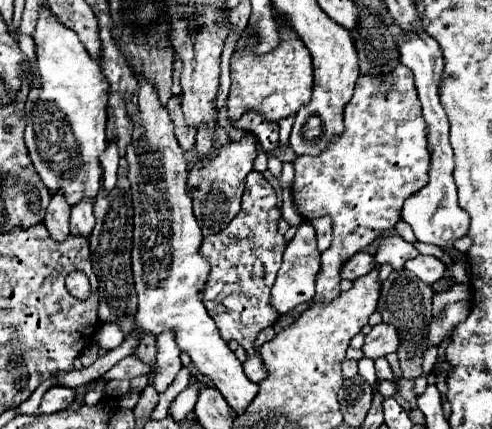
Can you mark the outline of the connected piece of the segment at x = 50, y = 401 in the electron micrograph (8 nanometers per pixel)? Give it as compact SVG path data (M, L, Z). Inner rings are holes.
M52 387L42 397L40 413L56 413L56 411L62 411L64 407L68 407L68 403L72 403L72 399L75 399L74 389L68 389L68 387Z

